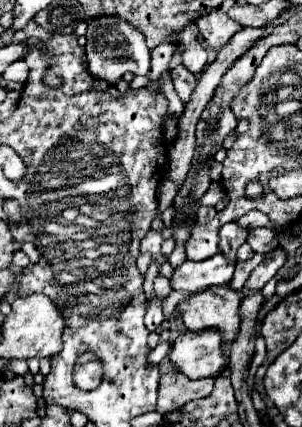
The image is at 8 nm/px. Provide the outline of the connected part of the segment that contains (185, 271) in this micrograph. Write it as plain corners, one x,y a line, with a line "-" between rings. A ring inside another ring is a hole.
216,254
212,258
206,258
204,262
186,260
184,264
176,266
170,278
170,286
174,290
198,292
214,284
230,282
232,274
234,274
234,262
228,262
222,254

